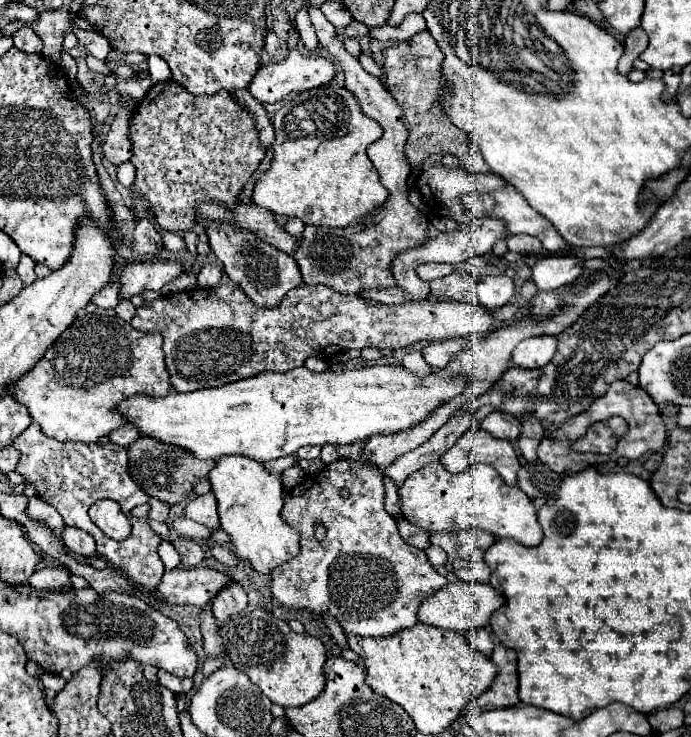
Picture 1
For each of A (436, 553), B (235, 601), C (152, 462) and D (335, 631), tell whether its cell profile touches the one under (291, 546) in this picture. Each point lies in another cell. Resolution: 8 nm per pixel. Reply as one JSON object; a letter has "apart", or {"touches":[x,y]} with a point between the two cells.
{"A":"apart","B":"apart","C":{"touches":[212,469]},"D":"apart"}

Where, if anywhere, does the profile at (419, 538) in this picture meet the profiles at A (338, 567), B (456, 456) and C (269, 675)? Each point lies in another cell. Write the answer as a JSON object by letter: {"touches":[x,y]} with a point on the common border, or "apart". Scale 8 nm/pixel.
{"A":{"touches":[404,539]},"B":"apart","C":"apart"}

